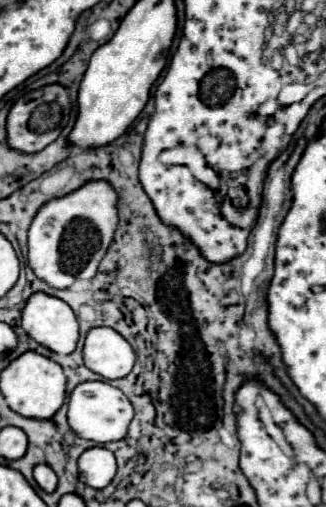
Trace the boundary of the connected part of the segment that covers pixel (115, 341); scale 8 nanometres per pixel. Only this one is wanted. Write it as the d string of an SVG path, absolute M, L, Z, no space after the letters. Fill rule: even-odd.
M93 328L85 338L83 360L89 370L105 380L117 380L133 370L135 352L113 328Z

